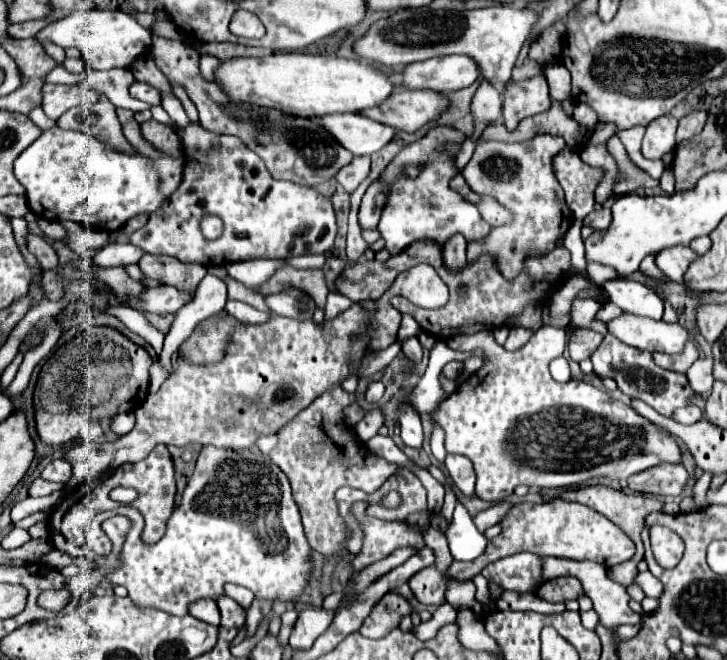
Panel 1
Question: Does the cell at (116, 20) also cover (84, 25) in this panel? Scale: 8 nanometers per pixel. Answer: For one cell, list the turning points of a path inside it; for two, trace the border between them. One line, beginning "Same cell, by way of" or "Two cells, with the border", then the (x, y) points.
Same cell, by way of (101, 27)

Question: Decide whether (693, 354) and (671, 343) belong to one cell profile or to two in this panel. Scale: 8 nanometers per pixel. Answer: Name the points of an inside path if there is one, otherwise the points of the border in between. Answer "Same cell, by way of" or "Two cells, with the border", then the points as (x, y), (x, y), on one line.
Two cells, with the border (653, 354), (659, 352), (666, 353), (667, 355), (680, 355), (685, 350), (685, 345), (687, 345), (687, 343), (690, 340), (694, 339)

